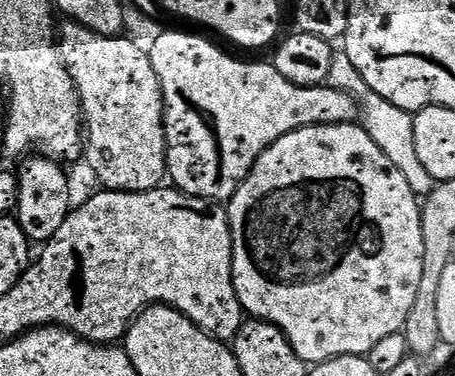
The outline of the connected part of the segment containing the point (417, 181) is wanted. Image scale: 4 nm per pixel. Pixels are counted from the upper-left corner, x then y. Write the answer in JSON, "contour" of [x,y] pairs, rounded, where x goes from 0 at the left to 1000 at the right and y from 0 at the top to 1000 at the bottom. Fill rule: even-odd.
{"contour":[[[752,130],[738,136],[734,173],[725,173],[716,221],[719,229],[734,237],[752,237],[760,247],[769,247],[782,263],[798,314],[818,316],[818,330],[807,346],[818,372],[831,386],[831,396],[840,396],[840,407],[848,407],[848,418],[857,418],[857,428],[884,457],[884,471],[892,471],[901,503],[914,521],[941,521],[956,503],[963,479],[945,471],[945,460],[936,460],[936,447],[919,418],[919,396],[910,388],[908,298],[875,290],[875,279],[848,269],[848,258],[831,258],[831,247],[822,247],[822,237],[813,237],[813,226],[804,226],[804,215],[796,215],[796,194],[787,184],[778,184],[778,162],[769,162],[769,152]]]}

